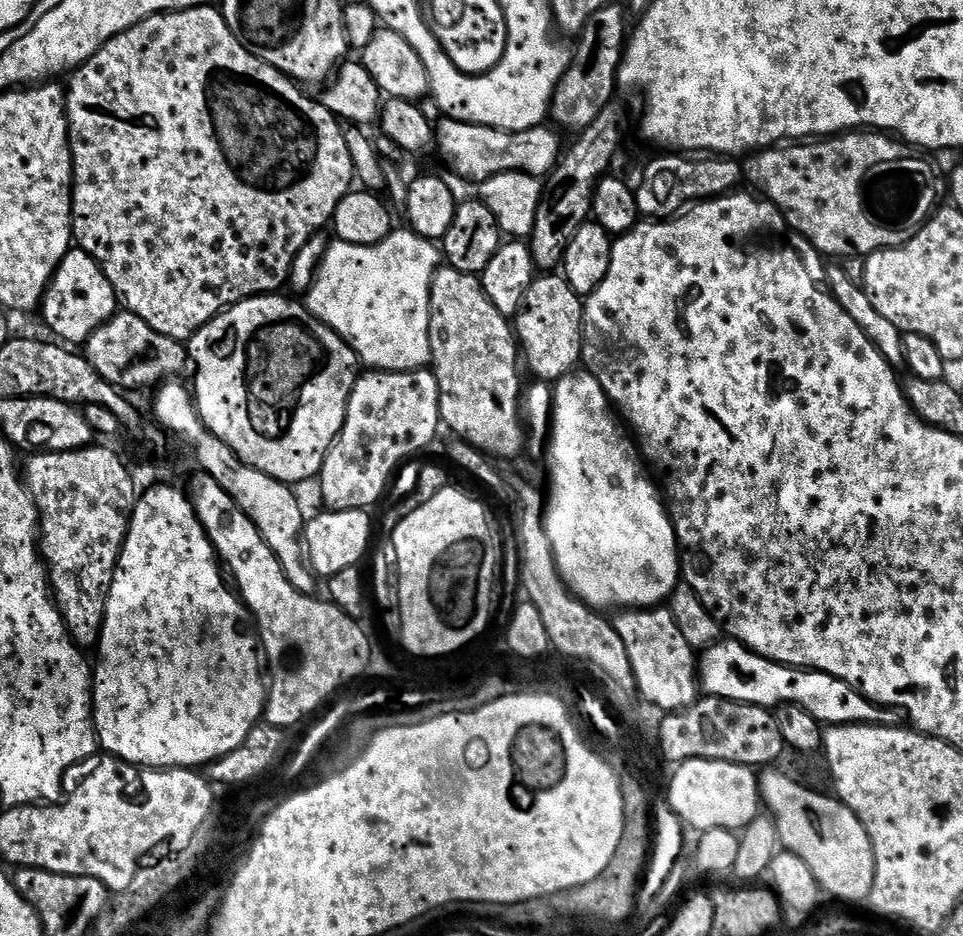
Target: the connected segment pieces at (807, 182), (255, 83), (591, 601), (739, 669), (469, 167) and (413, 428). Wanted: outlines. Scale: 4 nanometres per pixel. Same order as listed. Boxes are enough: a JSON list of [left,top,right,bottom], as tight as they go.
[[746,130,937,258],[66,7,354,342],[544,370,682,610],[698,638,897,726],[434,118,562,182],[318,370,441,512]]

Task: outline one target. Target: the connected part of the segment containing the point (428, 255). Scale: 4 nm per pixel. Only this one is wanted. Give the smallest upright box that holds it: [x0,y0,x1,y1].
[306,230,442,366]

